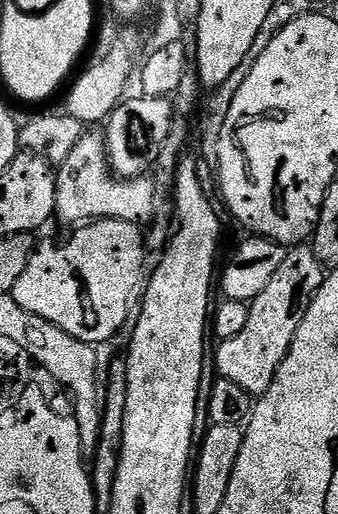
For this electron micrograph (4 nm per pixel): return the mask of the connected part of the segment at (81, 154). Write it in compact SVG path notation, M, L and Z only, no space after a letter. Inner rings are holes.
M85 131L74 151L55 170L55 220L79 227L93 221L129 221L144 227L156 213L156 185L151 176L118 177L108 164L108 147L99 132Z

